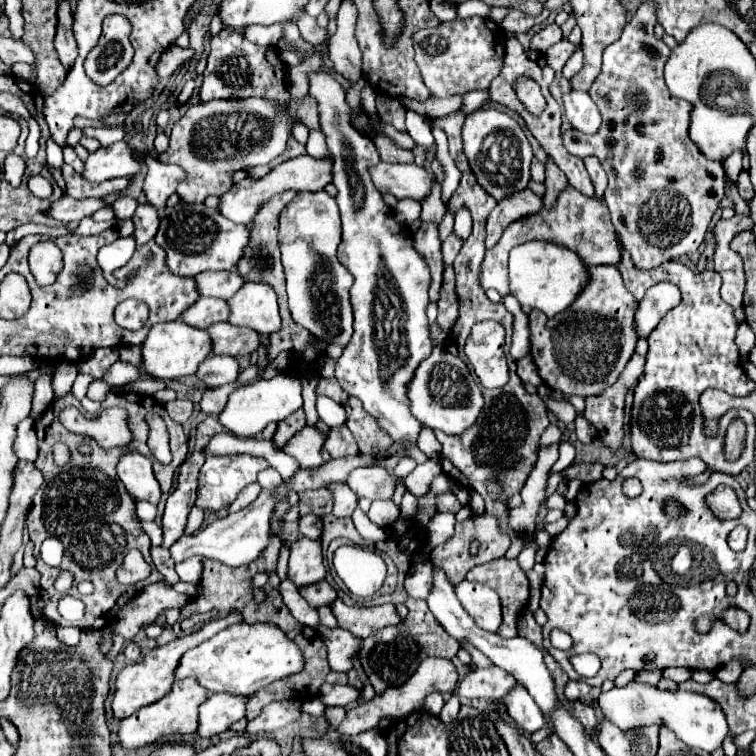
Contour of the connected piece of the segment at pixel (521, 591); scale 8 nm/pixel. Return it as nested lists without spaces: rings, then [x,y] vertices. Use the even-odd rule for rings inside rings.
[[[500,557],[492,563],[474,567],[468,571],[468,581],[484,583],[492,587],[502,601],[502,625],[498,635],[514,637],[516,635],[516,619],[528,601],[528,577],[520,569],[516,559]]]

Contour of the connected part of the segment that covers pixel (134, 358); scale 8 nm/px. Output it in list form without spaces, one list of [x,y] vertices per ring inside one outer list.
[[[123,345],[119,347],[118,350],[121,361],[129,362],[135,365],[136,367],[139,367],[142,360],[140,347],[132,347],[132,348],[129,347],[127,352],[127,345]]]

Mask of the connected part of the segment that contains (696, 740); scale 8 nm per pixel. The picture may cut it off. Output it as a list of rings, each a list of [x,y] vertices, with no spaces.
[[[630,681],[624,687],[614,687],[602,693],[598,697],[598,707],[602,709],[604,717],[614,725],[618,725],[622,731],[650,727],[650,725],[668,727],[690,749],[704,749],[708,753],[722,747],[722,741],[728,735],[728,723],[720,705],[716,705],[712,699],[704,695],[680,689],[670,691],[670,689],[660,689],[658,685]]]

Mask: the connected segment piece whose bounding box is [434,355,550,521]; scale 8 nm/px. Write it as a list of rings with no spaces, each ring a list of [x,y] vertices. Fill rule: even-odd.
[[[508,355],[508,367],[510,367],[510,381],[500,389],[482,389],[482,395],[486,399],[484,415],[468,427],[462,435],[444,435],[442,431],[434,431],[436,439],[442,443],[442,471],[452,479],[454,485],[470,487],[478,491],[486,501],[486,515],[496,515],[500,521],[506,521],[506,499],[514,493],[520,493],[524,487],[524,481],[528,479],[532,467],[538,459],[538,447],[540,447],[540,435],[550,425],[548,421],[548,409],[536,395],[528,395],[524,391],[522,381],[516,375],[516,363]],[[490,479],[496,479],[502,483],[502,493],[498,499],[492,499],[488,495],[486,483]]]

